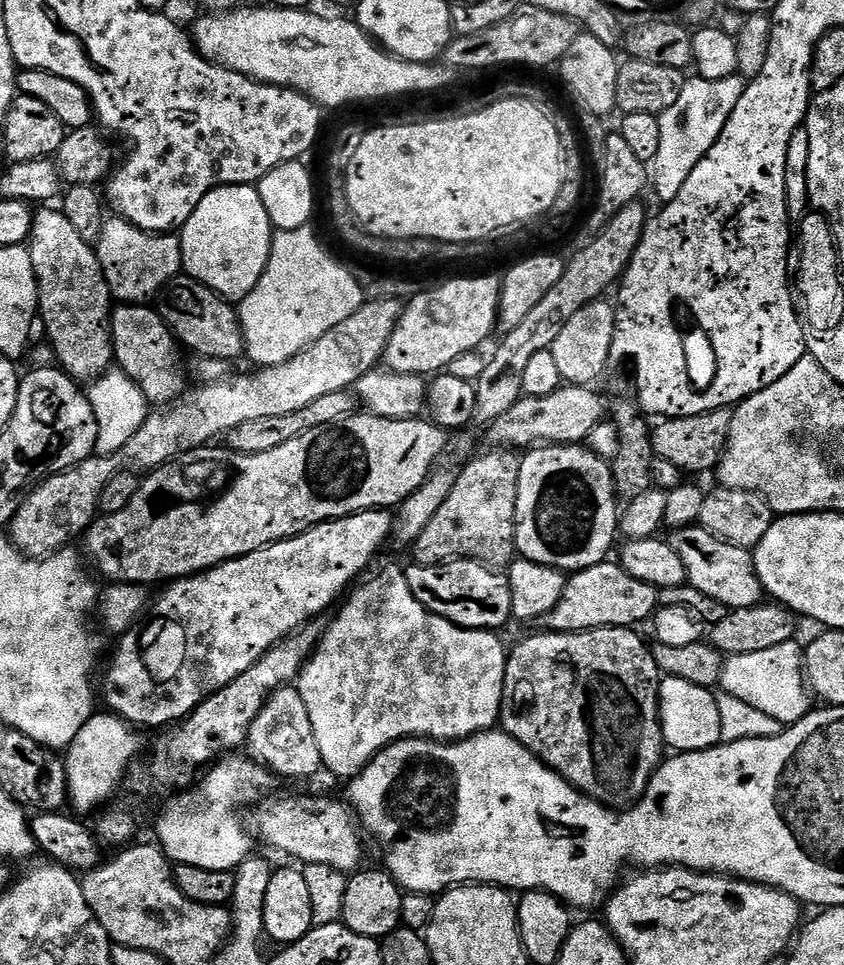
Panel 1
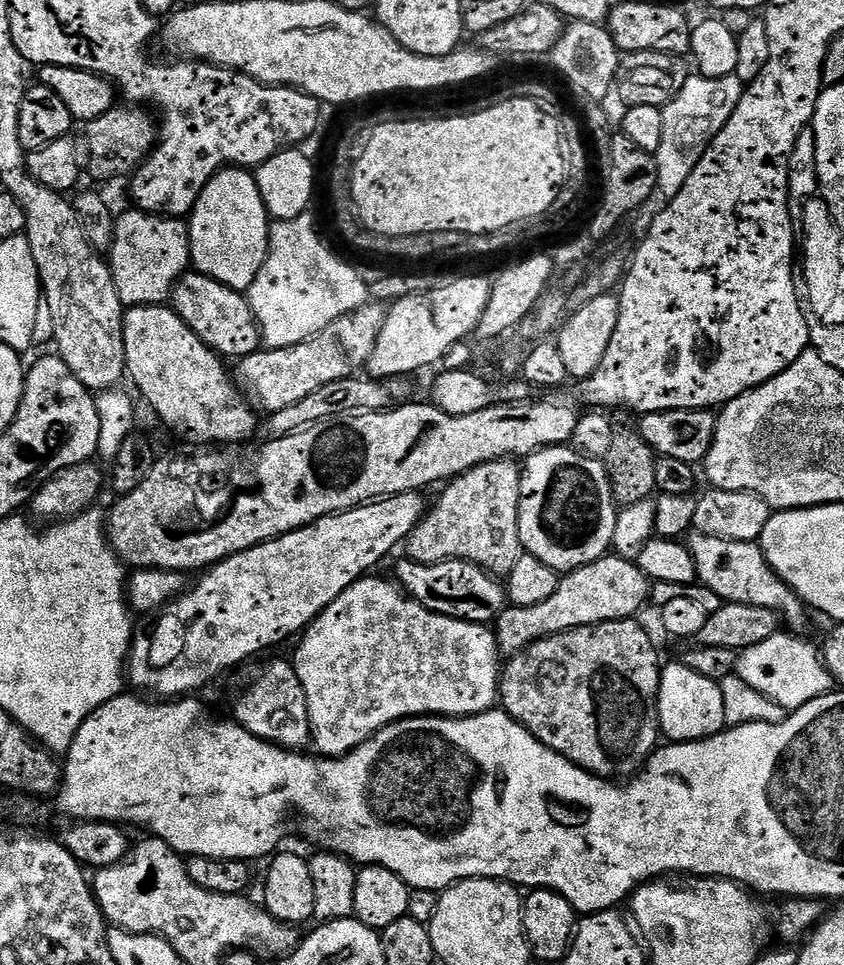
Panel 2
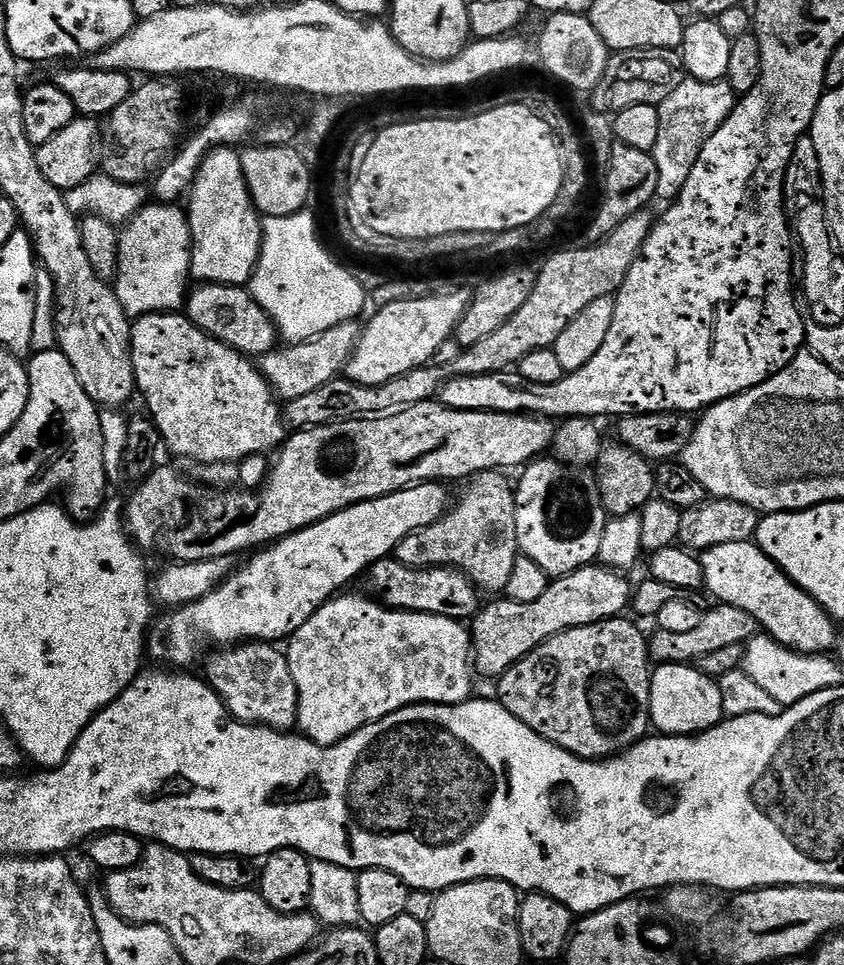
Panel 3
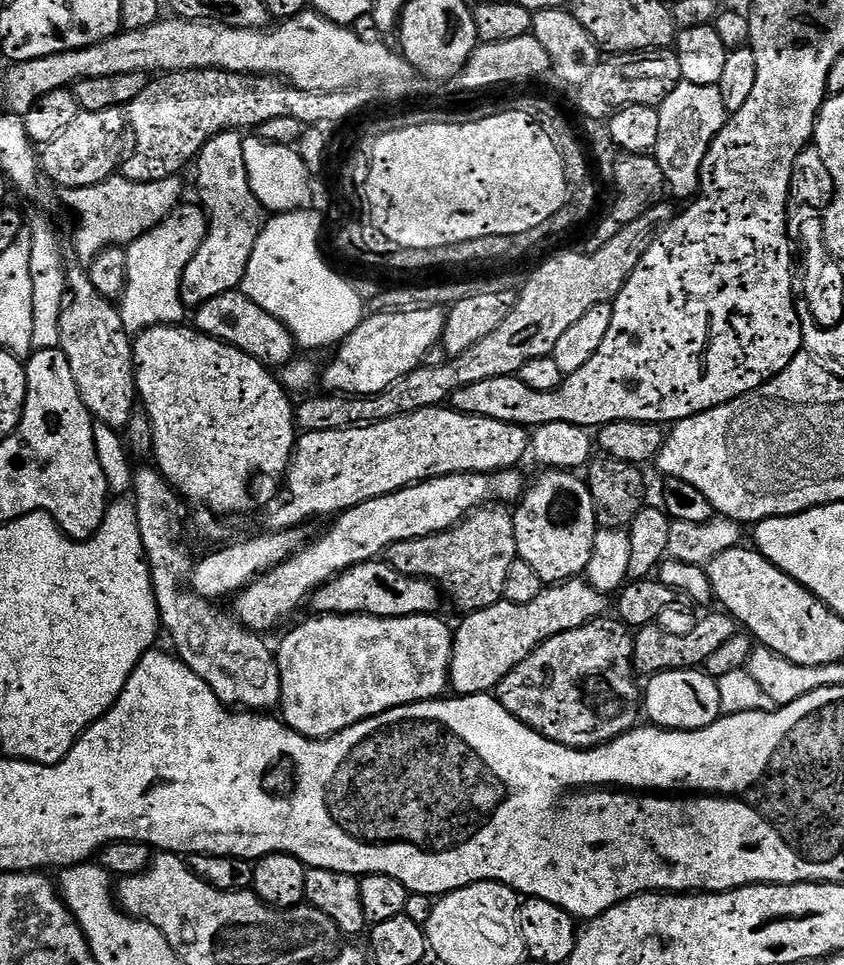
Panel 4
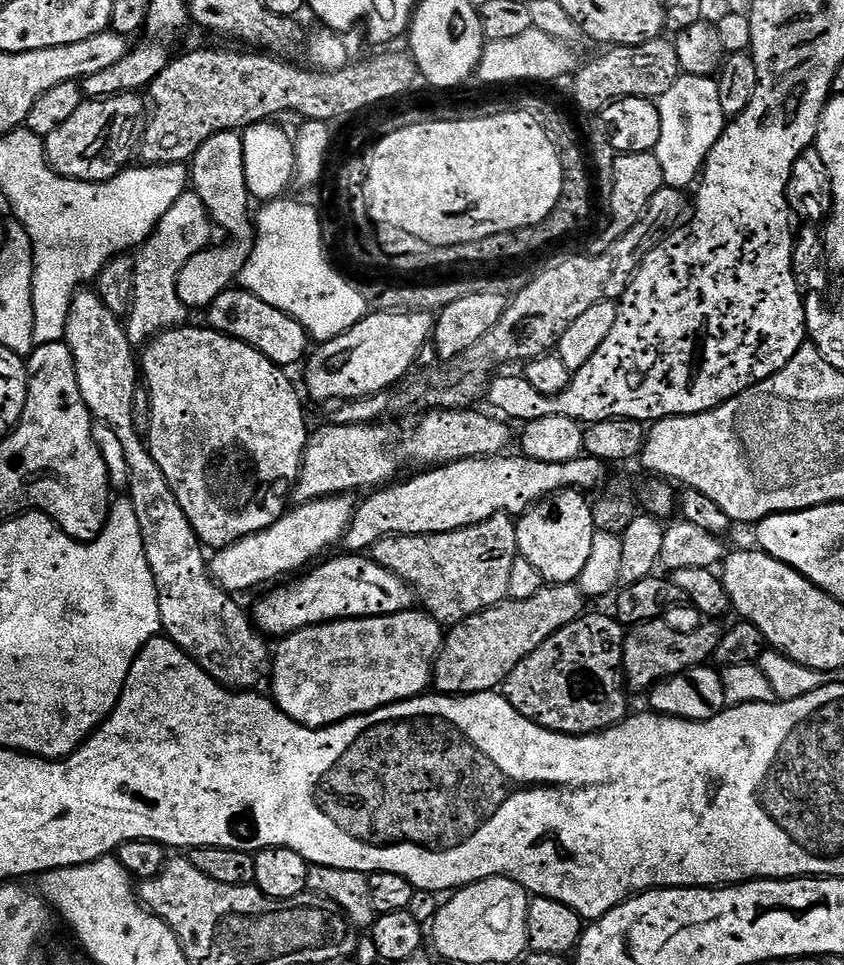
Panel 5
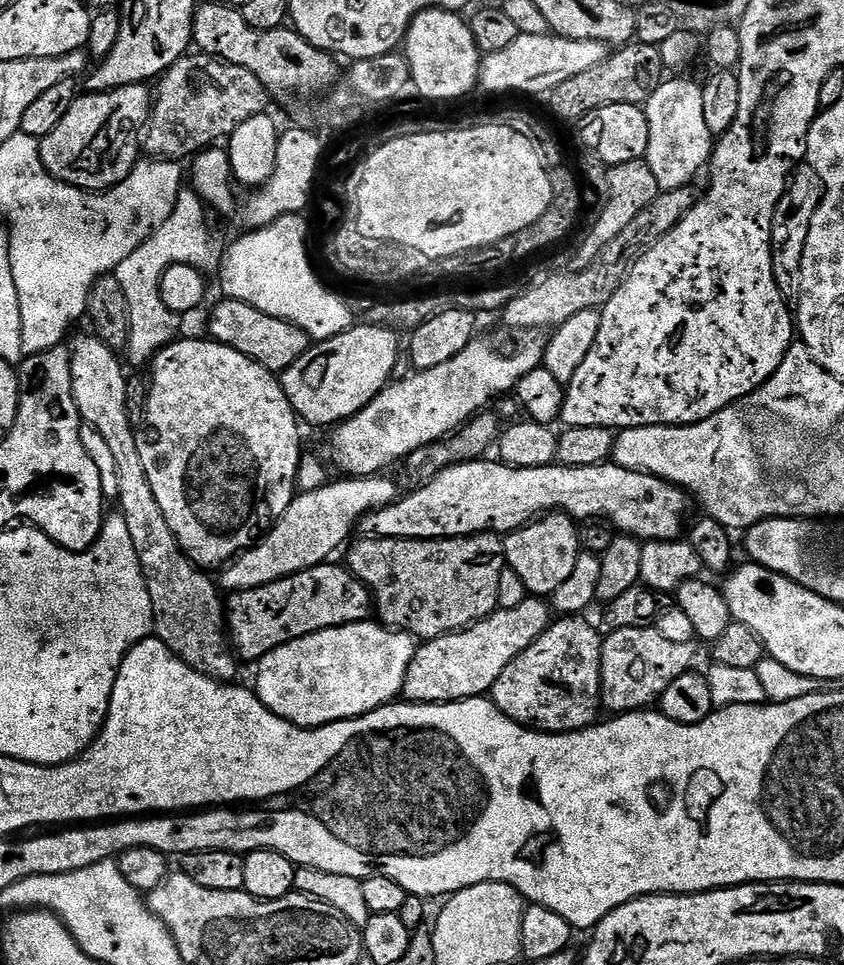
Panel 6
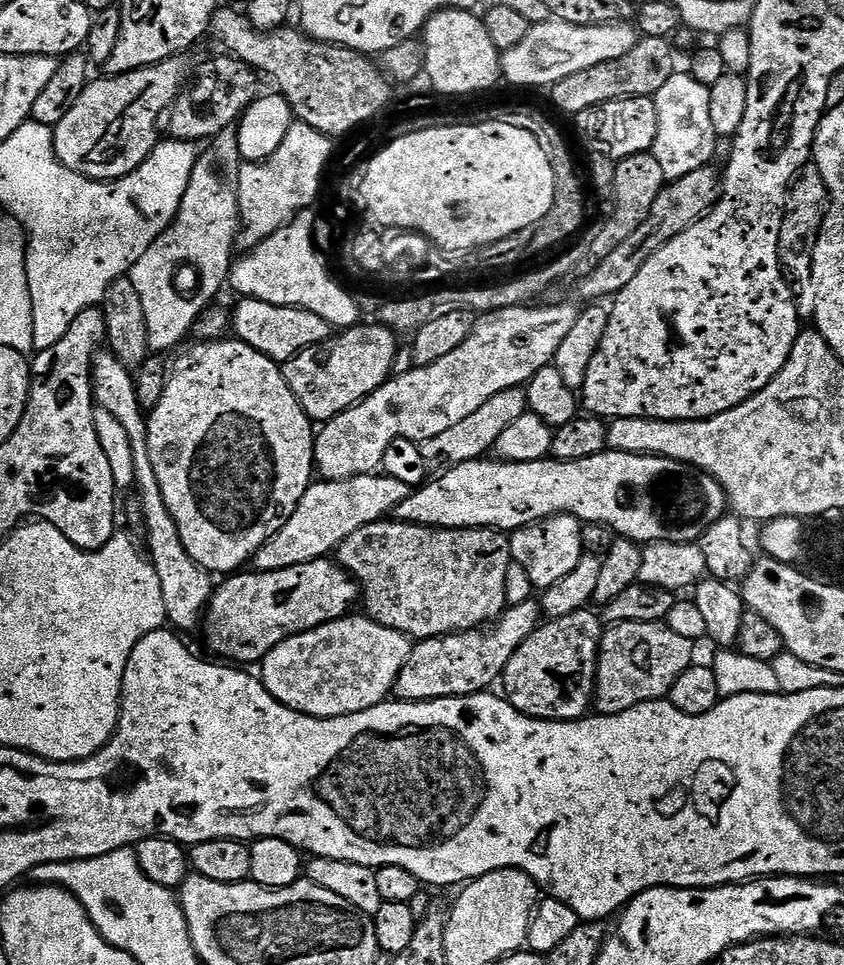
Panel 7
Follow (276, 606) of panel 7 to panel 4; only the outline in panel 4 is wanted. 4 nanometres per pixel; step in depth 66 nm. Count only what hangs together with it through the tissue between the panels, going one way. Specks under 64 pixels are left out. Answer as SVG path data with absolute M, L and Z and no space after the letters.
M383 559L367 560L340 572L316 589L310 597L310 608L321 616L385 616L406 618L407 616L431 616L439 613L442 593L431 580L420 576L402 574Z

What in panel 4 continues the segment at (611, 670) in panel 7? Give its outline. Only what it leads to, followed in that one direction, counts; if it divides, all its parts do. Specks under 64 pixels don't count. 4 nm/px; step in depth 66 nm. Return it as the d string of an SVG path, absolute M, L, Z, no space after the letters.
M715 610L704 616L689 632L667 632L659 623L651 623L639 629L634 636L635 671L641 677L649 678L658 672L699 669L717 649L738 635L736 619L723 610Z

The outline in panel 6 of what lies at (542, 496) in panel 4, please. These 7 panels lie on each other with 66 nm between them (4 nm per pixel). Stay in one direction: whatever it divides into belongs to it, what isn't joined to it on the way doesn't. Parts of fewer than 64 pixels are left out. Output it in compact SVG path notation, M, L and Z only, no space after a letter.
M557 510L525 524L523 528L507 533L504 540L507 567L512 568L520 575L525 589L531 595L541 598L551 597L558 590L558 586L562 586L562 582L566 582L566 578L570 578L570 574L574 574L574 566L578 562L582 551L582 532L579 527L576 529L575 523L577 524L577 521L569 513Z

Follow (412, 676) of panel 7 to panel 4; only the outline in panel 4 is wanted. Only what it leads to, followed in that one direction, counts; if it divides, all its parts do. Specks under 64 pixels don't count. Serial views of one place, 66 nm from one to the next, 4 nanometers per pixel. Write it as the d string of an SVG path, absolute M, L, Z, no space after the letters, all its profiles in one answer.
M587 579L561 580L559 584L545 587L540 591L544 592L522 601L521 604L515 604L511 598L499 600L494 606L486 606L477 612L467 613L463 617L464 621L458 626L455 625L448 678L451 691L456 696L479 696L491 693L500 685L502 678L506 678L506 674L510 674L510 670L514 670L514 666L522 663L539 644L544 644L566 630L578 630L605 615L605 593L599 592L593 584L588 583Z

